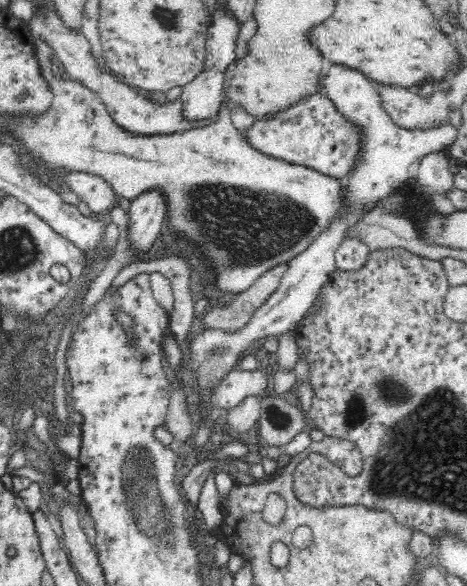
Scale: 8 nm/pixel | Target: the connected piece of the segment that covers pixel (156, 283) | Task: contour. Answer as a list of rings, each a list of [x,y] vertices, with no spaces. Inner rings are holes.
[[[160,271],[149,272],[149,283],[151,293],[153,294],[154,300],[158,303],[159,308],[165,312],[168,324],[166,324],[166,330],[162,332],[162,352],[161,355],[165,355],[165,345],[167,344],[167,338],[174,336],[172,331],[172,322],[175,315],[174,312],[174,296],[172,292],[172,283],[170,279]]]

